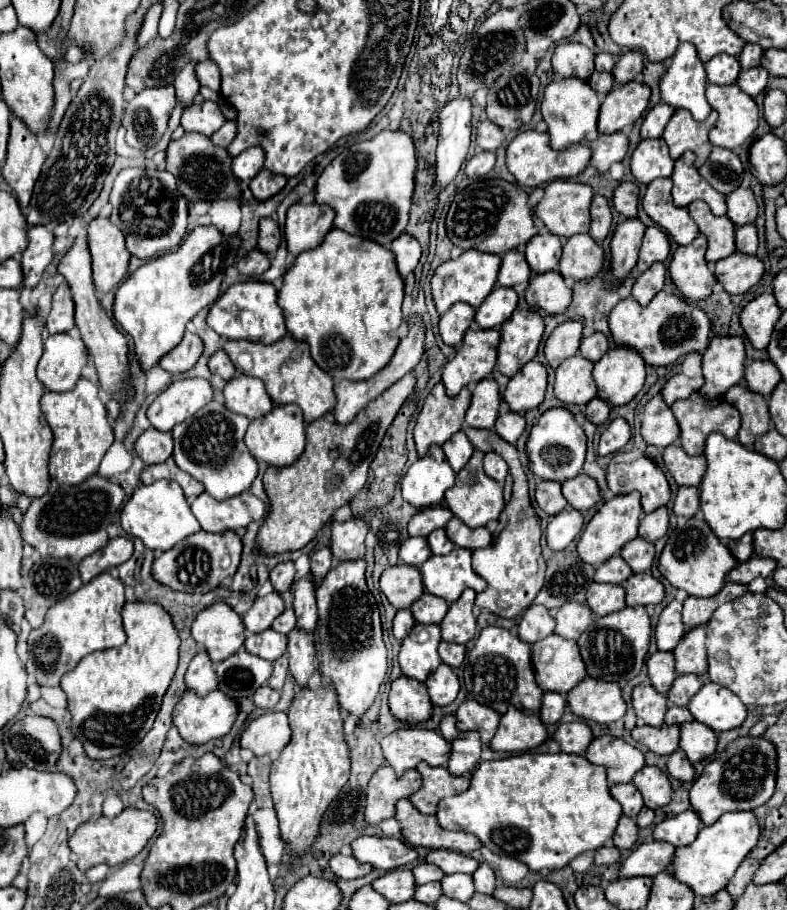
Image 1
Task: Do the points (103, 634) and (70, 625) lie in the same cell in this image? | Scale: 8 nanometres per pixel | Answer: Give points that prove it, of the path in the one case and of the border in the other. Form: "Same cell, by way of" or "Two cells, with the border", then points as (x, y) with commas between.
Same cell, by way of (87, 632)

